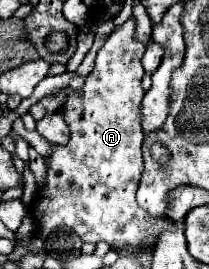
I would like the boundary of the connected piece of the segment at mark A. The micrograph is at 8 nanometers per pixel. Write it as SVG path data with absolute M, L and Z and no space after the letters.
M128 19L124 25L120 25L104 43L104 47L98 51L94 71L88 75L82 97L76 95L76 91L70 91L70 97L64 105L64 117L72 127L72 137L68 145L52 145L50 157L46 159L46 181L42 191L34 197L34 201L28 205L28 215L34 219L36 231L30 237L26 247L34 247L36 239L46 239L54 227L72 227L77 223L77 234L85 243L99 243L106 241L112 245L112 249L134 249L138 247L142 237L158 237L168 227L174 225L168 219L152 219L152 215L146 215L144 209L136 203L136 191L138 181L144 171L142 163L142 129L140 129L140 101L144 97L142 89L142 55L144 45L136 43L132 39L134 35L134 23Z

